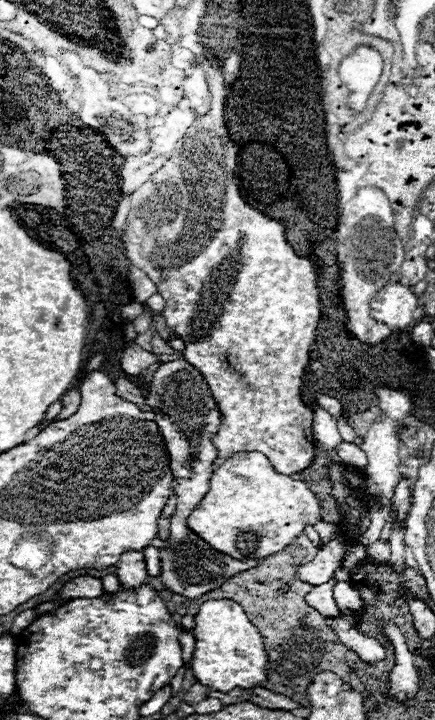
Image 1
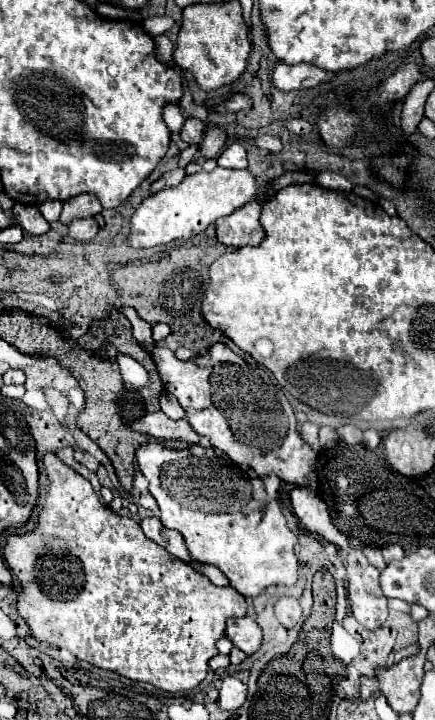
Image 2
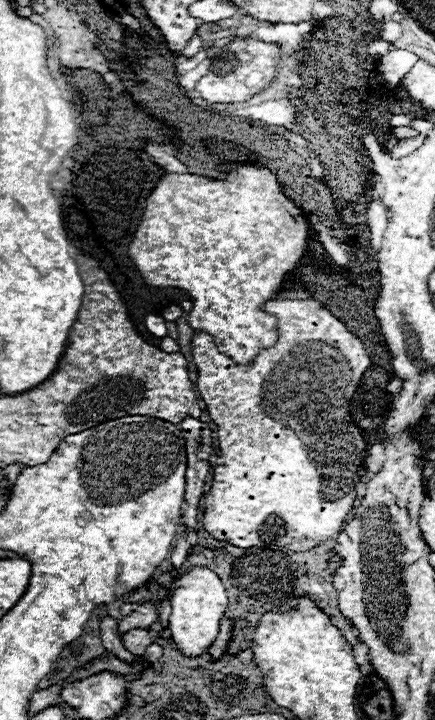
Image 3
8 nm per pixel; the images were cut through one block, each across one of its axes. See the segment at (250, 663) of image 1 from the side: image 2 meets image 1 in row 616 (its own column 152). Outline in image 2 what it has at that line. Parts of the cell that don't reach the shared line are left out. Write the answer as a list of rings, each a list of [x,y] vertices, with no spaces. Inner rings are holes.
[[[214,168],[212,172],[200,170],[192,176],[184,176],[184,180],[178,186],[148,196],[136,208],[136,212],[130,218],[128,244],[134,250],[144,250],[160,244],[170,244],[174,240],[198,236],[208,228],[208,224],[222,216],[232,214],[252,198],[256,198],[256,186],[250,170],[226,170],[226,168]]]

